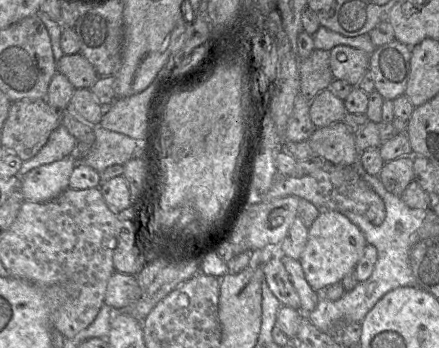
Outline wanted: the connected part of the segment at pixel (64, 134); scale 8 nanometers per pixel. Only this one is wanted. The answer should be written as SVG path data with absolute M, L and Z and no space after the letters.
M60 124L49 136L46 144L30 160L23 161L17 177L23 177L32 169L53 163L73 154L77 140Z

